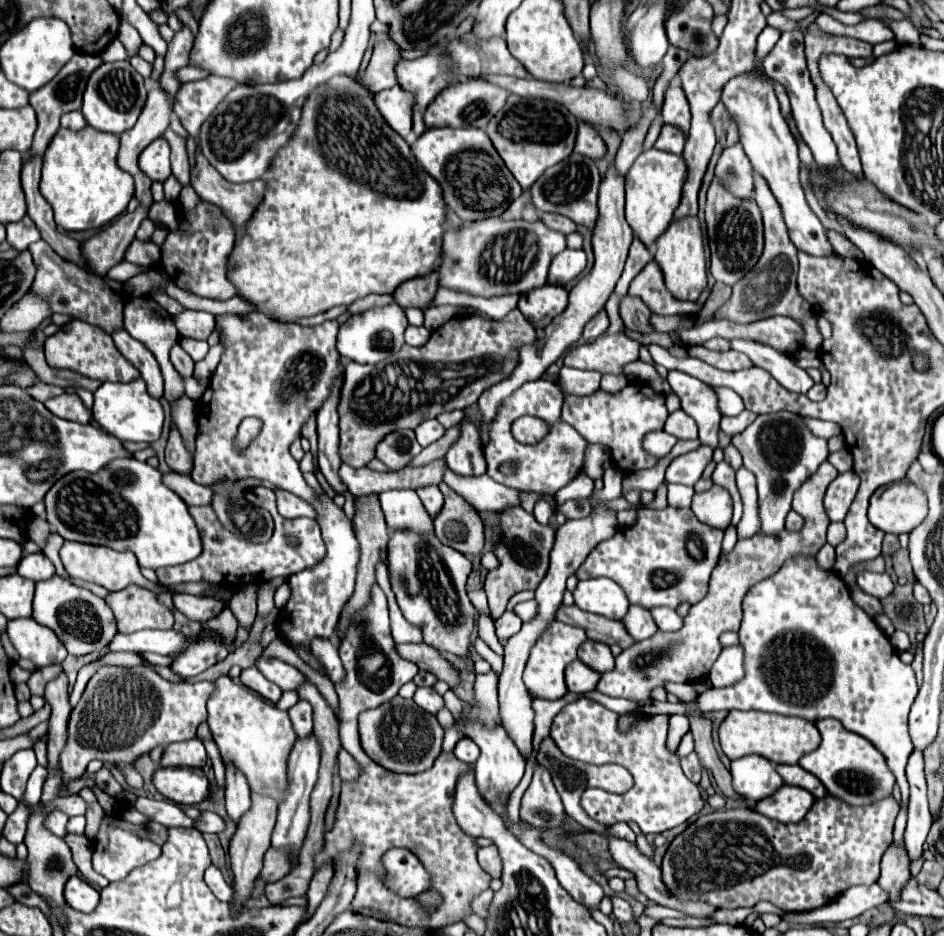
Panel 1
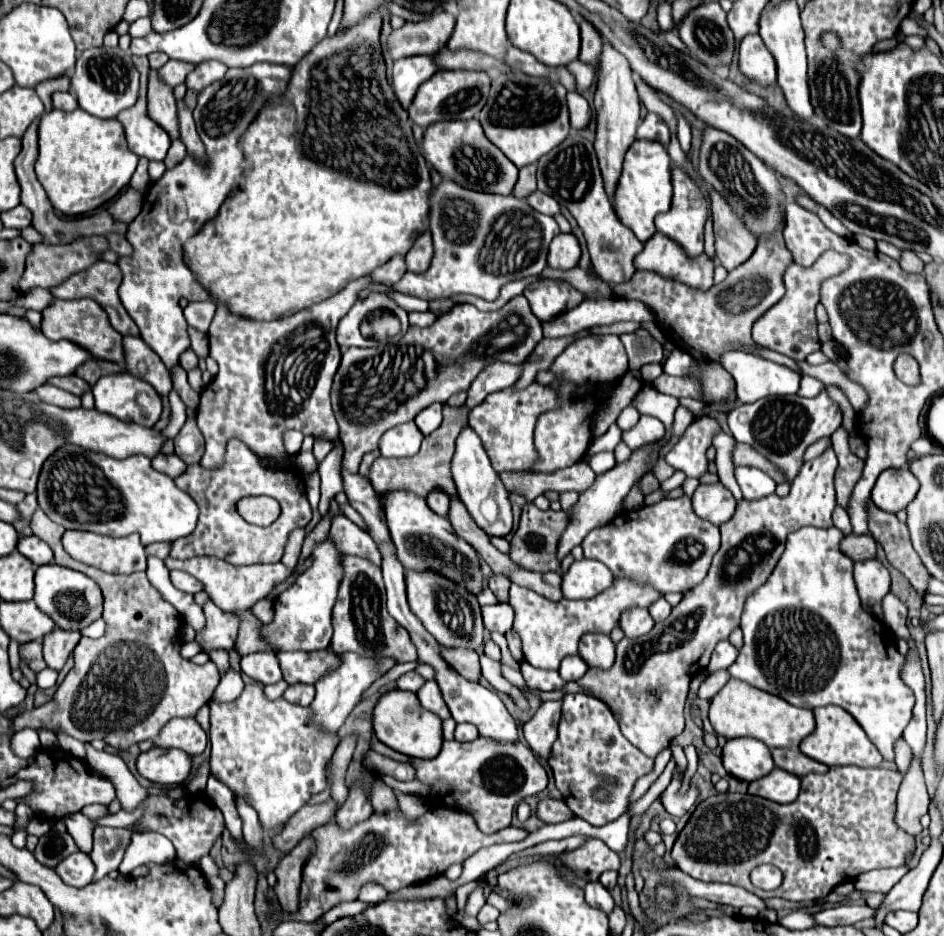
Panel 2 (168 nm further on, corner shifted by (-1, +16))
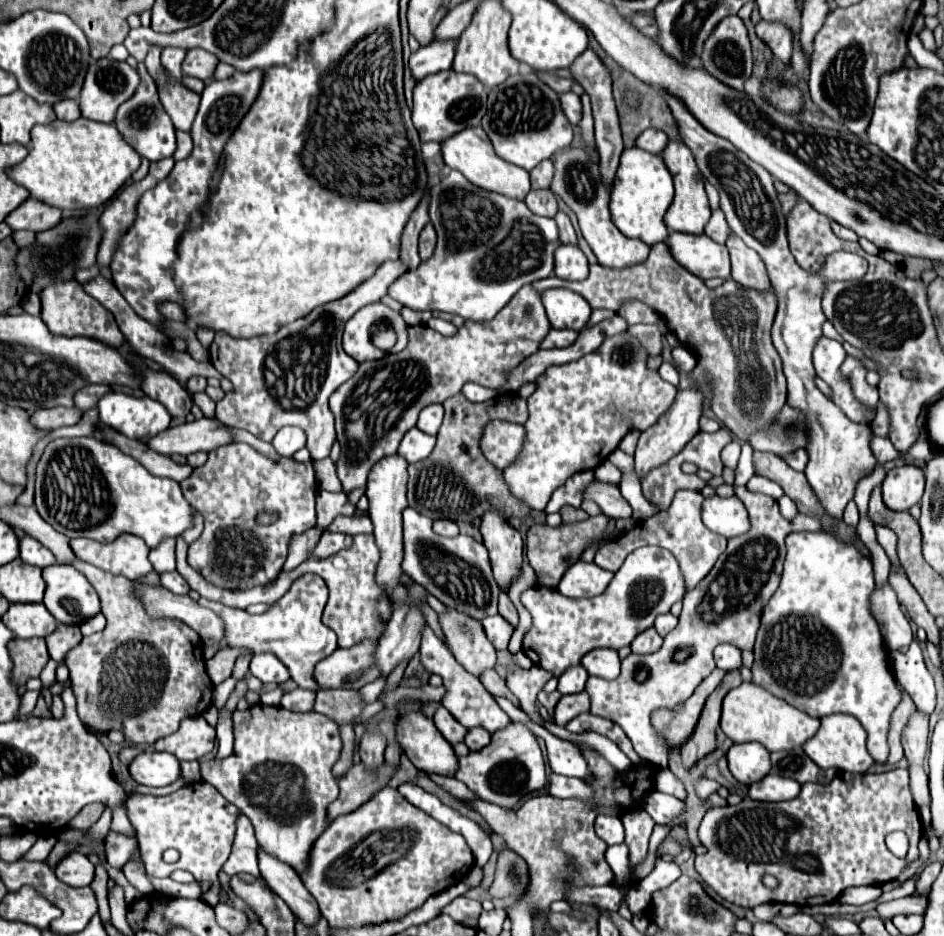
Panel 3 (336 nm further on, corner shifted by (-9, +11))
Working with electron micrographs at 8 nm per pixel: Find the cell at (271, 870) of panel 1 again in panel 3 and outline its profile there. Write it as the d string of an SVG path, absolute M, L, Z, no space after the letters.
M356 763L342 779L340 779L340 795L334 803L328 805L328 823L332 823L338 815L348 815L356 811L356 807L364 805L376 791L380 791L392 777L394 769L384 763L380 769L380 777L368 777L364 773L364 765Z

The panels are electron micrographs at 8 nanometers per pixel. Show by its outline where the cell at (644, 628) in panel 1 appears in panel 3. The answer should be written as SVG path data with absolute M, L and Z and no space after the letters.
M648 627L646 631L636 635L636 639L632 641L632 651L640 653L640 655L646 655L646 653L658 651L660 645L662 645L662 637L658 635L658 631L654 627Z

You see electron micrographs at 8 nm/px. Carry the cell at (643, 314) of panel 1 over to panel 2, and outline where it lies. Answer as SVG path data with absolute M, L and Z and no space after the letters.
M570 134L564 144L556 146L552 152L544 154L538 160L538 190L556 198L558 204L566 206L574 220L578 222L584 238L588 242L592 268L596 274L612 284L620 284L632 278L636 272L634 258L642 252L642 242L620 224L610 204L610 198L604 192L602 174L598 168L598 158L590 140Z

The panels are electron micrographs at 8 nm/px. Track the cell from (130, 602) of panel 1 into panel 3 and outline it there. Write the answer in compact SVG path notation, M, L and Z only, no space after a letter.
M80 559L70 565L92 583L108 621L102 633L84 637L66 657L78 717L84 727L96 735L120 729L128 743L152 745L178 731L182 719L202 715L212 705L214 685L204 667L200 635L178 619L150 617L140 597L136 597L138 583L160 587L160 575L150 571L130 581L104 573Z

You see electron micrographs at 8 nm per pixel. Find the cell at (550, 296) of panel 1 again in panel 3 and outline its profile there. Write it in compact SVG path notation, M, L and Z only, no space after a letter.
M548 289L542 293L548 321L554 329L582 329L590 319L590 305L570 289Z

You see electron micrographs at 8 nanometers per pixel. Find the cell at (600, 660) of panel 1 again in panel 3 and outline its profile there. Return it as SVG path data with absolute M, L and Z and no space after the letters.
M592 649L582 657L582 665L590 675L602 679L616 679L620 675L620 657L612 649Z

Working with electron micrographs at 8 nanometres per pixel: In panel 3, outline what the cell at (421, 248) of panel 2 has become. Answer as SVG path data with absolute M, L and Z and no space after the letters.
M428 223L422 229L422 233L420 233L420 259L422 261L428 261L432 257L432 253L434 253L434 249L436 249L436 231Z

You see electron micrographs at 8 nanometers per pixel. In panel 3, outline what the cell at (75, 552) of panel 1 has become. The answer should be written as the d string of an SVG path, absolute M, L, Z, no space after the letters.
M120 535L112 543L100 543L92 539L72 539L72 551L80 561L86 561L112 575L124 575L128 579L138 579L152 571L148 559L148 545L136 535Z

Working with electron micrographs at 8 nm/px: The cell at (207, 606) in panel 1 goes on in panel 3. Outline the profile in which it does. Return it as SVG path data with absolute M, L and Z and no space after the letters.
M178 571L162 573L162 575L160 575L160 583L162 583L162 587L166 587L168 591L172 591L172 593L176 593L176 595L188 595L188 593L190 593L188 583L184 581L184 577L180 577Z

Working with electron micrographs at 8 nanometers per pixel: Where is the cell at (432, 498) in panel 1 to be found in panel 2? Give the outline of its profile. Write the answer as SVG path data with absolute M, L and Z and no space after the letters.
M430 492L428 498L426 498L426 504L428 504L428 508L430 508L432 512L436 512L436 514L440 514L440 516L446 516L446 514L448 514L448 504L450 504L450 500L448 500L448 496L446 496L444 492Z

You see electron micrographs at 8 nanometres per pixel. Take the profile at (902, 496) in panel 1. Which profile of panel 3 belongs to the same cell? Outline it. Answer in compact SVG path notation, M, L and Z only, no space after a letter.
M900 465L886 473L882 483L884 503L892 511L908 511L924 493L924 473L914 465Z

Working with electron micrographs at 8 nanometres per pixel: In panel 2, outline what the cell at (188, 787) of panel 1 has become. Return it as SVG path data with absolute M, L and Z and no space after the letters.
M150 748L138 756L136 768L140 776L154 784L182 784L190 774L190 756L180 750L164 750L164 748Z

